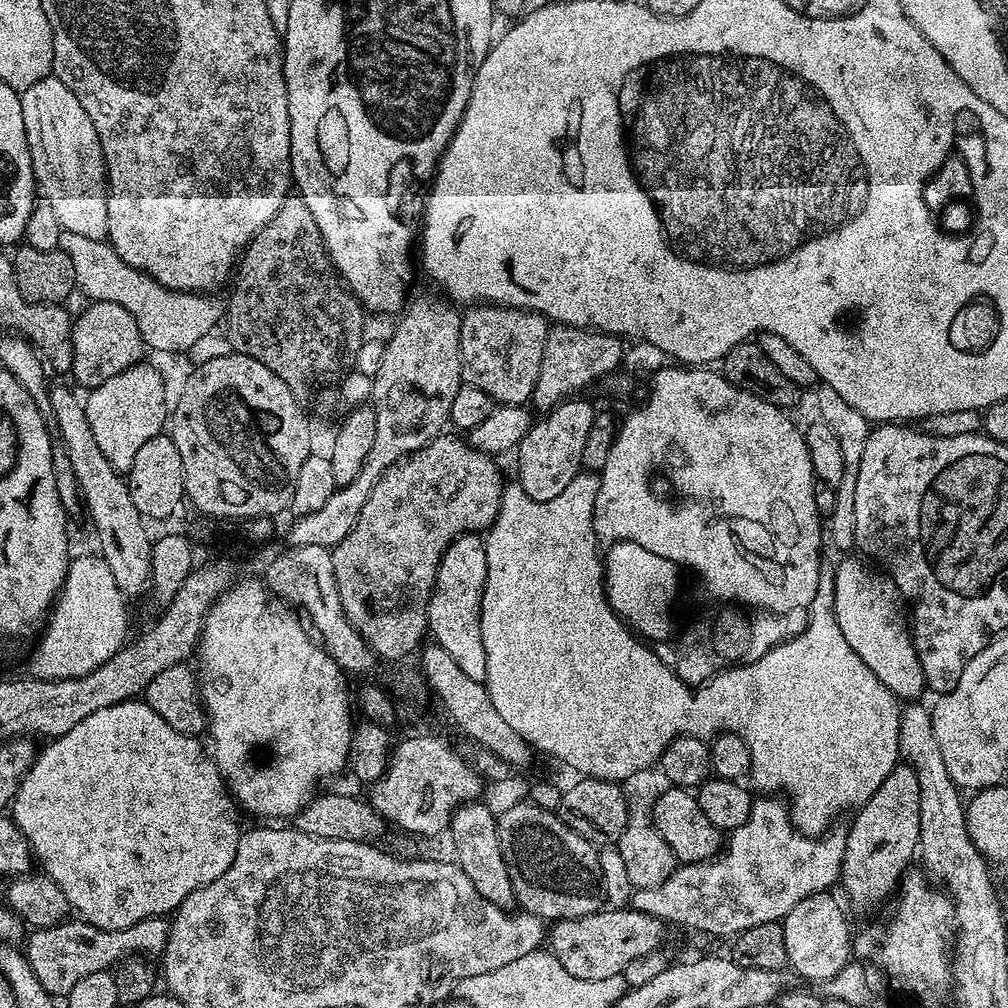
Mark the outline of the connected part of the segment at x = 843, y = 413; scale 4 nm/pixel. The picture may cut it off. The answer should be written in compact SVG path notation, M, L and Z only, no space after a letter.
M819 385L816 394L816 408L821 423L828 425L830 430L837 436L837 441L841 445L842 455L845 457L845 471L842 476L842 482L836 488L834 514L828 518L830 524L830 540L833 546L842 550L841 552L851 551L855 547L854 538L854 499L855 487L857 486L858 467L862 462L862 452L865 450L866 438L870 431L870 422L864 415L854 410L848 402L843 401L841 397L830 387Z

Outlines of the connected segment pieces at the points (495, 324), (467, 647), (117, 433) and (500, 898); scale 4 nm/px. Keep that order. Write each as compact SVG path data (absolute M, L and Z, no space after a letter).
M483 302L469 307L460 322L463 383L486 390L497 405L527 405L538 382L549 327L549 321L540 313L528 312L524 308L506 308L503 304Z
M465 532L442 554L436 585L428 607L428 632L431 639L454 658L462 671L474 682L484 684L486 678L486 646L482 646L482 594L486 586L485 537Z
M148 362L135 364L133 368L127 368L122 374L91 389L87 396L86 407L94 439L111 464L120 473L127 473L134 462L134 454L138 454L145 442L161 435L166 428L164 380L160 377L159 370L151 368Z
M484 802L464 804L452 815L450 825L450 837L452 836L452 848L456 851L455 863L474 882L474 890L486 898L486 902L494 902L494 906L509 910L517 907L514 894L514 882L510 882L510 870L506 870L506 858L502 854L502 846L496 829L495 811L484 805Z

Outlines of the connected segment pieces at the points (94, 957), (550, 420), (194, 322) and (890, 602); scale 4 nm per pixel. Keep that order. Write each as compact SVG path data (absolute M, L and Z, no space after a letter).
M68 918L63 923L29 931L26 936L26 955L38 982L54 998L64 998L86 974L111 969L121 959L119 932L107 932L79 918Z
M569 398L556 405L547 414L533 423L532 428L522 438L519 448L515 449L516 468L520 471L518 482L531 500L558 498L570 482L581 472L582 450L585 449L586 434L594 422L597 409L584 398Z
M61 231L59 248L70 254L70 262L74 262L77 289L81 293L84 291L89 301L101 300L122 306L122 310L138 322L138 330L149 349L187 353L202 334L209 333L221 323L222 304L215 300L215 295L175 292L173 288L162 286L144 272L134 270L134 266L126 266L111 244L104 240L82 238L82 234Z
M845 555L845 560L834 568L836 577L832 609L834 618L838 618L838 630L842 630L842 638L850 642L850 650L854 650L854 654L858 654L858 658L862 658L862 662L874 670L874 678L878 678L882 686L889 688L901 701L919 701L919 696L926 692L926 685L918 654L914 650L909 621L905 613L904 616L900 613L901 601L896 586L883 571L869 566L859 555L854 555Z

